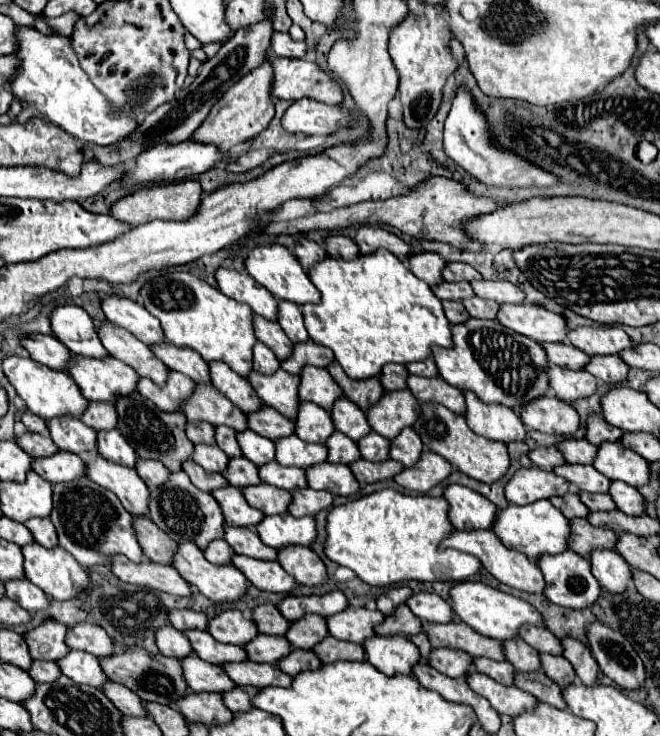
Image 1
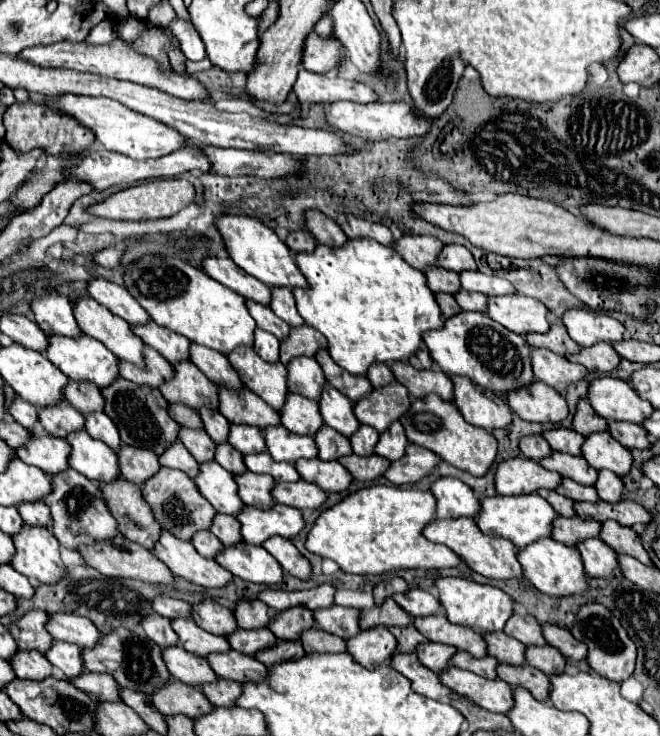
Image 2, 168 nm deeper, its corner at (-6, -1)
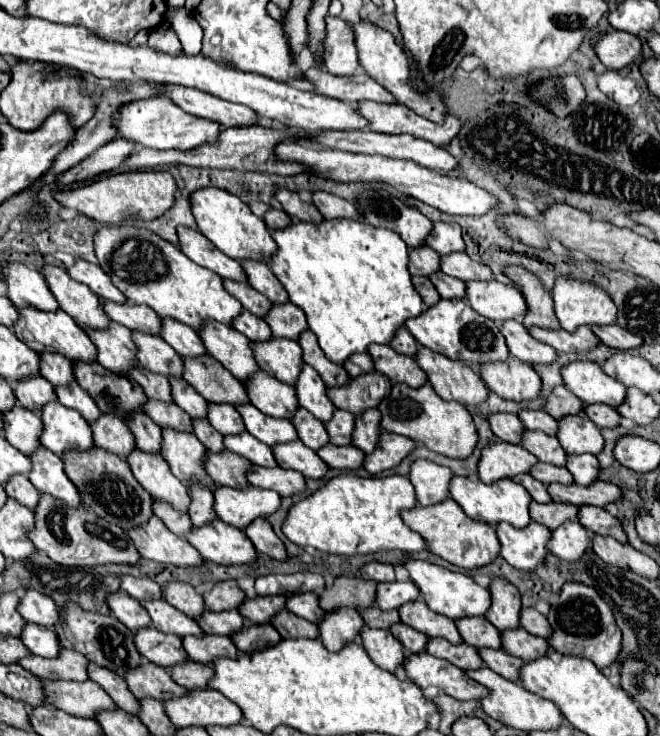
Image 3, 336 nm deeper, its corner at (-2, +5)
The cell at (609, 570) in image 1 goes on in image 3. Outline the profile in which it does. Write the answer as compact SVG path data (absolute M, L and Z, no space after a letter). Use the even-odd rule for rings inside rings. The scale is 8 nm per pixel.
M564 522L552 532L548 550L566 562L576 562L592 546L592 538L580 522Z

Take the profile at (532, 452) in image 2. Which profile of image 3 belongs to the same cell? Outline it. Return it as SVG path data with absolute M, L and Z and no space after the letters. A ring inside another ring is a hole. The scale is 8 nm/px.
M506 412L492 414L490 416L490 428L500 440L512 442L512 444L520 444L522 434L526 430L522 420L516 414L506 414Z

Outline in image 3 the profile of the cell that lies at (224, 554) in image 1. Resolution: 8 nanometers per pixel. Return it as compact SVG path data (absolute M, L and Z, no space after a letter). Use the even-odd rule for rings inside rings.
M154 500L154 514L156 514L158 518L162 518L164 524L166 524L176 536L180 536L180 538L186 538L186 534L192 532L192 528L194 528L194 526L190 524L192 520L188 520L186 514L174 510L172 506L168 506L168 504L160 502L160 500Z

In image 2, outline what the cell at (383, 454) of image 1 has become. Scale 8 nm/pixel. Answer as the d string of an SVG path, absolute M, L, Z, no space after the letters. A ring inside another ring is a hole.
M358 426L358 430L350 436L350 446L352 452L358 456L370 456L372 454L372 446L376 446L376 438L380 434L376 430L372 430L372 426Z

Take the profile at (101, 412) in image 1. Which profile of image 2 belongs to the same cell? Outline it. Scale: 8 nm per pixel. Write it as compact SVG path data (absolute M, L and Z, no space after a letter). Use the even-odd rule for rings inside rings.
M68 380L68 386L64 386L66 400L82 414L86 412L102 412L104 398L98 390L98 386L92 386L92 382L72 382Z

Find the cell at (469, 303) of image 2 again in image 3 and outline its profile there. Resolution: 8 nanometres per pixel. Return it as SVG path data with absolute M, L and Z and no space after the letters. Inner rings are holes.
M442 272L430 276L432 284L436 286L436 290L440 292L442 298L448 298L448 300L464 300L464 292L466 292L466 284L458 278L452 278L452 276L446 276Z

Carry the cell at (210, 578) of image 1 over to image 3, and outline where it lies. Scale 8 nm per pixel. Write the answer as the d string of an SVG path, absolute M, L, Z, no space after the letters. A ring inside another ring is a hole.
M154 516L148 524L132 528L130 538L134 540L136 550L142 558L172 564L180 568L200 568L204 566L204 558L196 548L192 548L184 538L172 534L166 524Z

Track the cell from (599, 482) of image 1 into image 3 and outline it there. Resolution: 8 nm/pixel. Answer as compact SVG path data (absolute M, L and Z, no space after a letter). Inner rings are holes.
M524 432L524 440L522 446L534 454L540 462L548 462L554 466L566 466L566 458L568 454L564 452L564 448L560 448L560 442L554 436L548 436L544 432Z

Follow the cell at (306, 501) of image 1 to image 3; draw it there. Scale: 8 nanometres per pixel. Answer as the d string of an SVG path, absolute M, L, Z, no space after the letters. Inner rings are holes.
M254 466L248 472L248 482L258 488L276 490L280 496L294 496L306 488L306 480L300 472L284 470L284 468Z

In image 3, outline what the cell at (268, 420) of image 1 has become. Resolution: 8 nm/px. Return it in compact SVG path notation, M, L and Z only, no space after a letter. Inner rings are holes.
M208 354L200 358L184 358L184 380L208 402L230 406L250 402L246 386Z

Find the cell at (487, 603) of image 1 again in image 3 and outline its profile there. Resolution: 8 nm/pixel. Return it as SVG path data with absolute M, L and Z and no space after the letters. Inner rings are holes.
M410 560L404 566L408 568L412 582L416 582L416 586L420 588L422 598L430 606L430 610L434 610L434 612L438 612L438 614L442 614L446 618L460 620L460 618L466 618L466 616L484 616L484 612L488 612L488 608L492 604L490 590L476 584L466 574L450 572L450 570L442 568L442 566L436 566L436 564L424 562L424 560Z

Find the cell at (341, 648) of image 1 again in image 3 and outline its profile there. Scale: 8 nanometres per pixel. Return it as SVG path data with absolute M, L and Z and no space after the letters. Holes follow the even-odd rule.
M282 610L272 618L272 626L280 632L282 638L318 638L318 626L288 612Z

